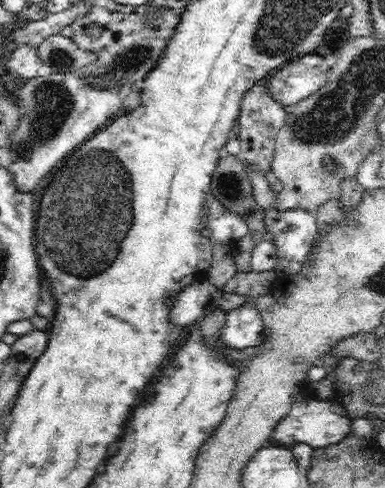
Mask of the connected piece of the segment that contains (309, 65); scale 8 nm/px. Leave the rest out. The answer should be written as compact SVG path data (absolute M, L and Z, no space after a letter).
M315 52L297 57L270 75L267 91L288 108L319 90L329 70L324 57Z

